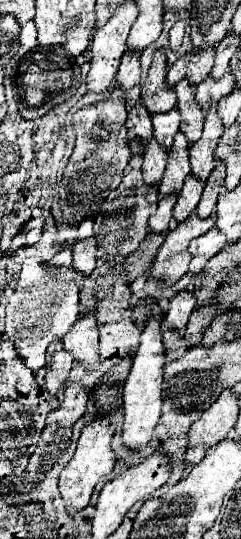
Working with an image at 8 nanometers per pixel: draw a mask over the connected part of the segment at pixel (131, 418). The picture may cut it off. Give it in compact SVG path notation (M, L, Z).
M162 310L148 316L146 328L140 338L140 348L134 354L132 370L124 382L124 430L122 430L122 444L132 452L142 452L150 440L152 432L160 420L160 406L162 406L162 366L164 366L164 346L160 336L162 324Z

